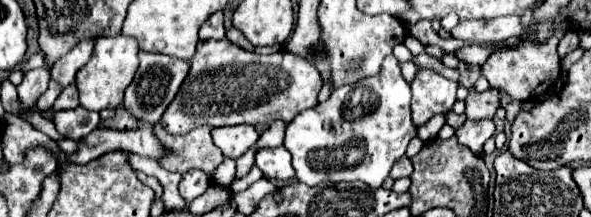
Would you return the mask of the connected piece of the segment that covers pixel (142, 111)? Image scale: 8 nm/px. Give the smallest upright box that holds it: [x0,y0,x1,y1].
[124,51,190,125]

